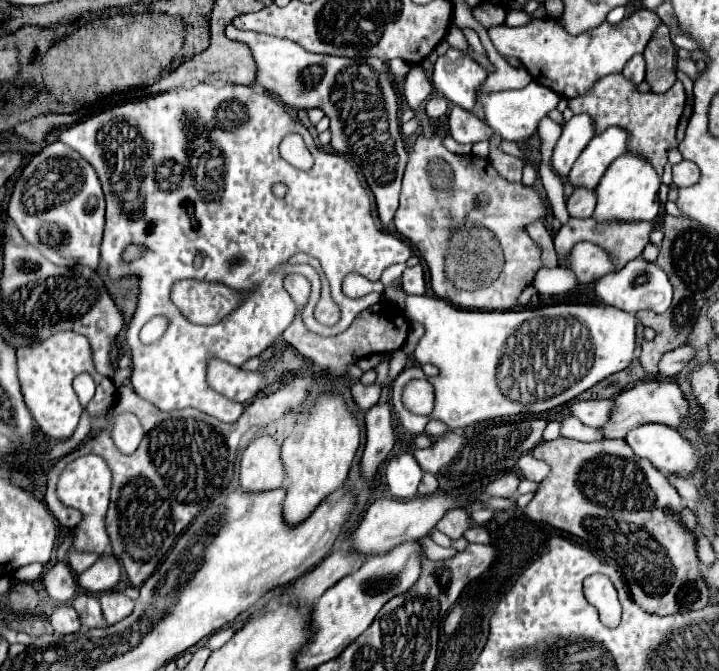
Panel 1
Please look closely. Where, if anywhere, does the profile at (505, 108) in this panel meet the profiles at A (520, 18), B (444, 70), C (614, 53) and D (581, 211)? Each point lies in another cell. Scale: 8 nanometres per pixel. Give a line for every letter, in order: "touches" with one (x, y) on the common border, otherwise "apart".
A: apart
B: touches (475, 94)
C: touches (547, 86)
D: apart

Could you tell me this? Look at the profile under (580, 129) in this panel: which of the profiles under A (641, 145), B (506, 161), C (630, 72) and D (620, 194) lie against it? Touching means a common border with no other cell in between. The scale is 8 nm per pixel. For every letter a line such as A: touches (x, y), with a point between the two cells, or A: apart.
A: touches (591, 120)
B: apart
C: apart
D: apart

